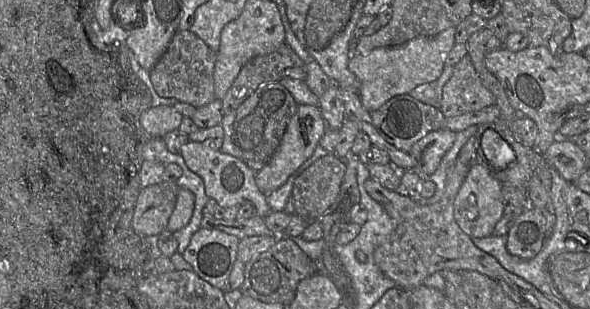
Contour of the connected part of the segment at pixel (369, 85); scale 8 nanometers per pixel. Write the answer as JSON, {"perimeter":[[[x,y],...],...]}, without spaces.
{"perimeter":[[[450,27],[434,36],[417,37],[401,45],[373,49],[367,55],[352,53],[348,68],[360,82],[358,95],[364,108],[373,112],[389,99],[439,78],[445,60],[456,44],[455,33],[456,27]]]}

